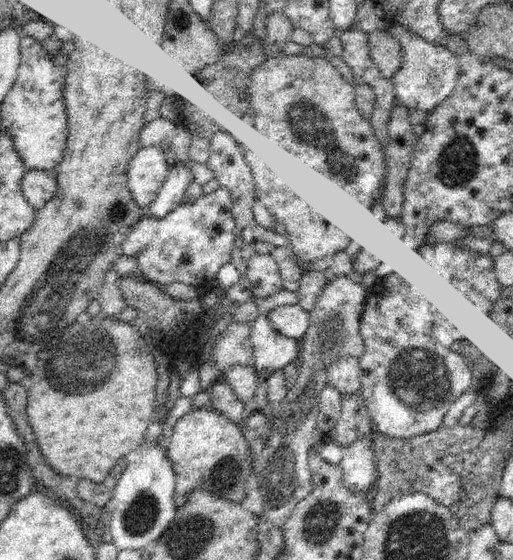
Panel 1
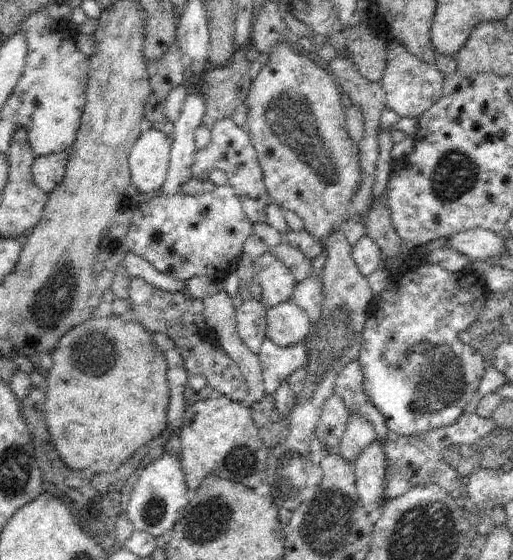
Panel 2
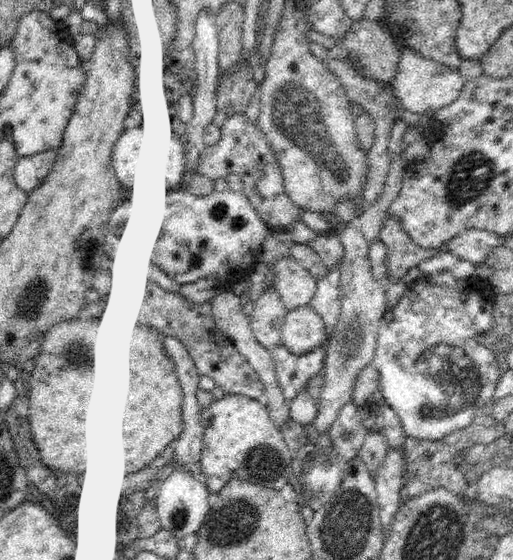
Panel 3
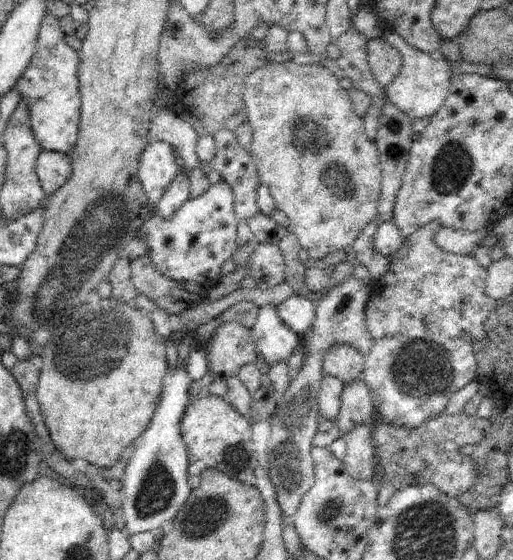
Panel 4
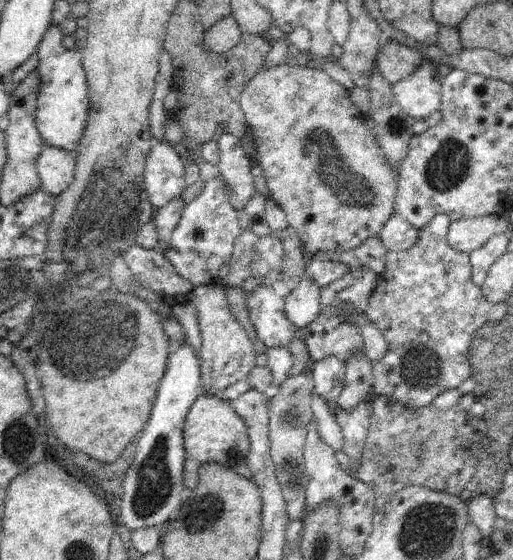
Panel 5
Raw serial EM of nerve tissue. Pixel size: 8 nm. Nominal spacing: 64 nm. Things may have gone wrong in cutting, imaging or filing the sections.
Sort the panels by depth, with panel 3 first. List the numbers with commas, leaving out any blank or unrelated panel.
3, 2, 1, 4, 5

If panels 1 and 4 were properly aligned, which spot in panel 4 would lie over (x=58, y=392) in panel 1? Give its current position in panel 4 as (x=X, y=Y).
(x=69, y=378)

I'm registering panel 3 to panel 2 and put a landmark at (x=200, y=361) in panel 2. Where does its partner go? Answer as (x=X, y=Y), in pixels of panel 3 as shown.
(x=211, y=362)

